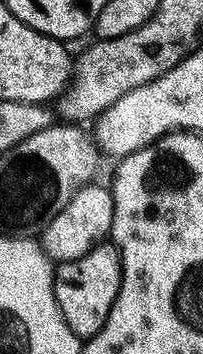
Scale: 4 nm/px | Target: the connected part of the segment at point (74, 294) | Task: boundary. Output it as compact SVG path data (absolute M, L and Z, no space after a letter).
M112 243L96 244L83 258L62 260L53 274L55 302L68 326L76 336L88 338L95 335L113 309L115 298L121 289L121 253Z

